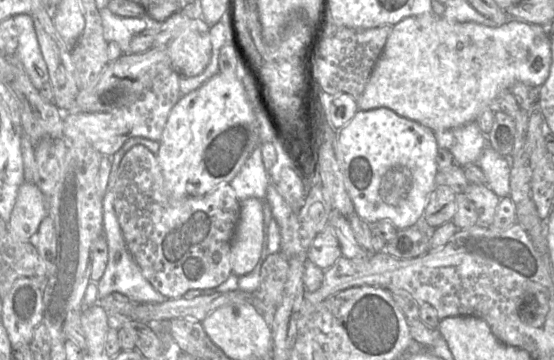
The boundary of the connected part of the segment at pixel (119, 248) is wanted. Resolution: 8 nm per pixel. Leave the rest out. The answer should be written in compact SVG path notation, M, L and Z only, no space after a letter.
M133 137L127 140L122 148L111 156L111 172L105 195L103 197L103 233L107 239L108 262L102 278L97 283L92 281L89 283L83 299L84 308L96 304L99 299L102 299L113 292L124 294L138 304L161 303L167 299L160 294L144 277L140 267L132 254L129 252L114 209L113 188L116 181L117 170L124 155L135 145L143 145L154 154L157 154L159 151L158 141L153 141L142 137Z

